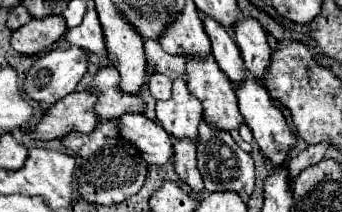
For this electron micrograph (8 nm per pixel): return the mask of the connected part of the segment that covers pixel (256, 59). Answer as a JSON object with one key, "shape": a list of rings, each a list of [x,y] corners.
{"shape":[[[246,17],[238,21],[238,25],[234,27],[234,39],[242,51],[248,73],[262,83],[266,77],[266,71],[270,65],[270,53],[272,53],[266,31],[260,27],[260,23],[256,23],[256,19]]]}

